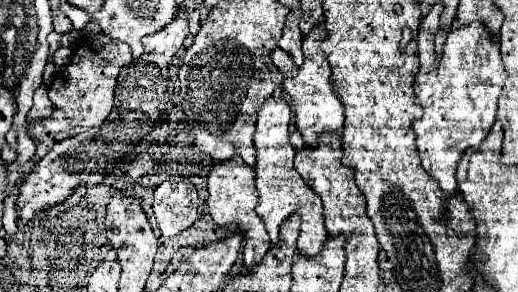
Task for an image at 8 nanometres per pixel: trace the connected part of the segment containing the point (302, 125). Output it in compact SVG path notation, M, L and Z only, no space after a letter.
M319 22L305 38L303 38L303 56L305 62L303 66L295 66L293 62L281 70L285 70L285 80L283 80L283 88L285 92L291 96L291 104L293 104L293 112L297 118L297 130L303 134L303 142L307 146L317 144L319 136L323 132L335 132L335 134L343 134L343 106L337 98L337 94L333 92L331 80L329 80L329 64L325 62L325 56L321 54L321 40L327 36L325 24Z

